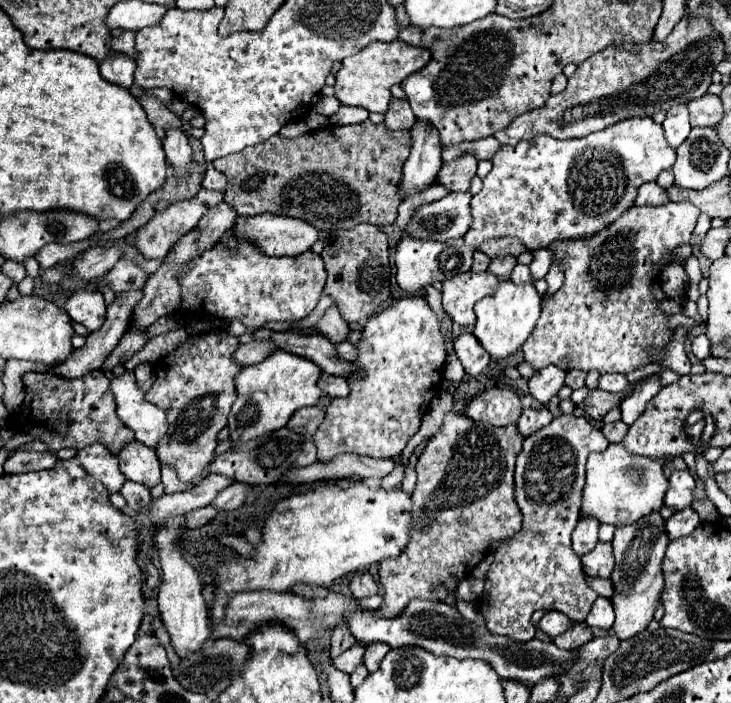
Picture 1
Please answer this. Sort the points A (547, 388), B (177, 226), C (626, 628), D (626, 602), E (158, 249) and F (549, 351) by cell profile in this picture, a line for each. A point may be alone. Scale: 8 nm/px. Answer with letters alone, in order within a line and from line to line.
A
B E
C D
F

